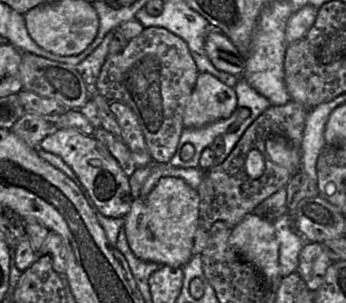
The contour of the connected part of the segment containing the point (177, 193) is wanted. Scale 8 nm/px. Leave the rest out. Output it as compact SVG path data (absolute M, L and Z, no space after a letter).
M164 176L145 197L135 198L125 216L129 247L140 259L173 267L183 267L193 256L199 217L199 193L183 179Z

